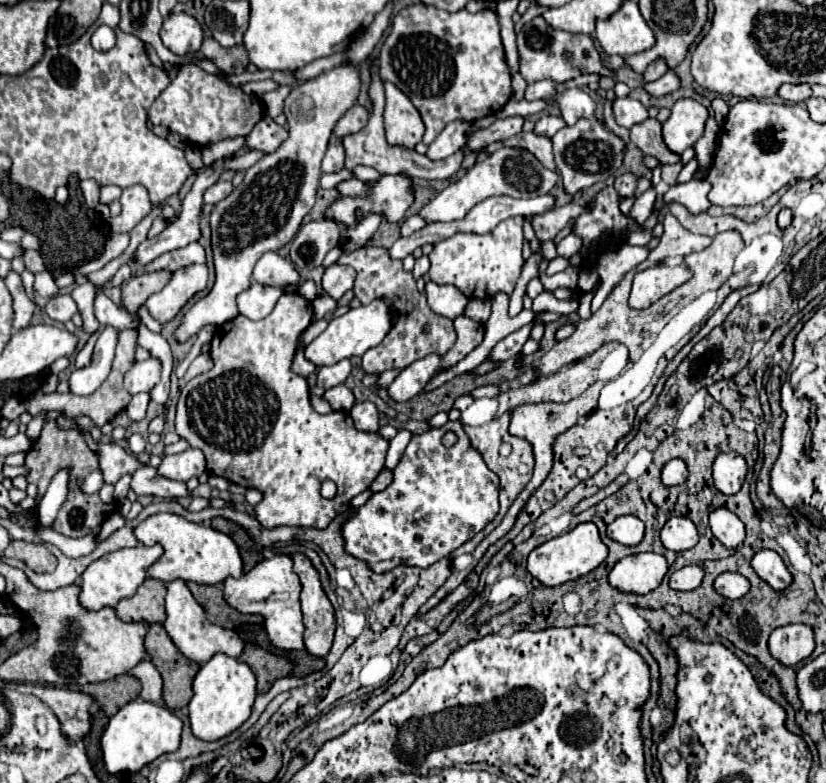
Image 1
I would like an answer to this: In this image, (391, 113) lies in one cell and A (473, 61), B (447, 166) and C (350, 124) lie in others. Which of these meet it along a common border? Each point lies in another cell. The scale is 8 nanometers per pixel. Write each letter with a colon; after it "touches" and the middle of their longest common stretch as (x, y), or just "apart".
A: touches (411, 102)
B: touches (384, 126)
C: apart

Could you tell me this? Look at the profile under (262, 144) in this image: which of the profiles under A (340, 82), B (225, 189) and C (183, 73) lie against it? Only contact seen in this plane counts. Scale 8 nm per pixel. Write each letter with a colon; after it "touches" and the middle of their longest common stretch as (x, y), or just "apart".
A: touches (281, 143)
B: apart
C: touches (254, 124)

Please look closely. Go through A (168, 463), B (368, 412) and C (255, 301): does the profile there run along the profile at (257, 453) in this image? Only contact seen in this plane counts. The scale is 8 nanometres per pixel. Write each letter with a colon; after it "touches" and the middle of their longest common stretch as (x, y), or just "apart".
A: touches (203, 454)
B: touches (357, 427)
C: touches (266, 316)

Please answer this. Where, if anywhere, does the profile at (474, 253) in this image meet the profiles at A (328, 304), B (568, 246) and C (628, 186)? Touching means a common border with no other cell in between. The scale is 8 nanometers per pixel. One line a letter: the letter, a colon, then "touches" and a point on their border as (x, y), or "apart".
A: apart
B: apart
C: apart

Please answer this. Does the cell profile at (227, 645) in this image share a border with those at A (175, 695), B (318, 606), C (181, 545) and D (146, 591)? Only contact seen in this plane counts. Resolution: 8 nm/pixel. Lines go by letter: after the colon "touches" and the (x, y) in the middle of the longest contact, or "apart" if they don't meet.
A: touches (177, 647)
B: apart
C: touches (177, 578)
D: touches (164, 604)

